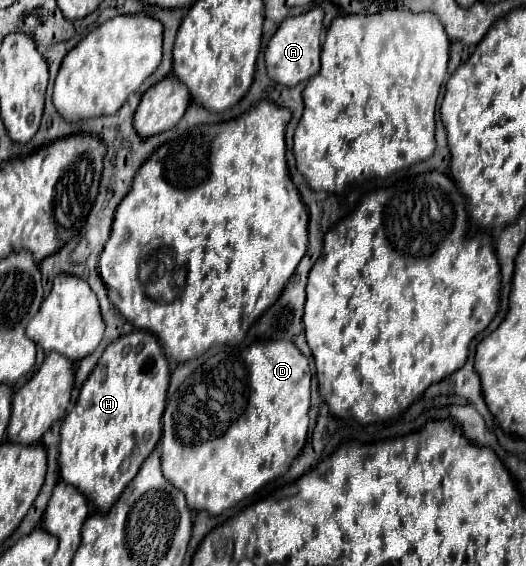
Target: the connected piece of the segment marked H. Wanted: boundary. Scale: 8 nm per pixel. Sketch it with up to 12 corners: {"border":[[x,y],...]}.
{"border":[[109,343],[61,425],[61,479],[109,511],[161,437],[169,363]]}

